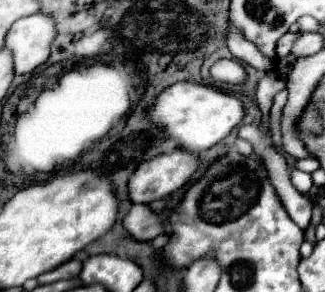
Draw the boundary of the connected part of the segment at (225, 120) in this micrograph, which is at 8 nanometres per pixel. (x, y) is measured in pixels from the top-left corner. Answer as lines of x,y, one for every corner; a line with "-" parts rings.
178,82
166,88
154,102
148,112
148,120
164,128
164,134
176,142
180,142
182,150
204,152
218,142
222,142
238,124
242,124
246,110
244,102
230,92
222,92
212,86
194,84
194,82

